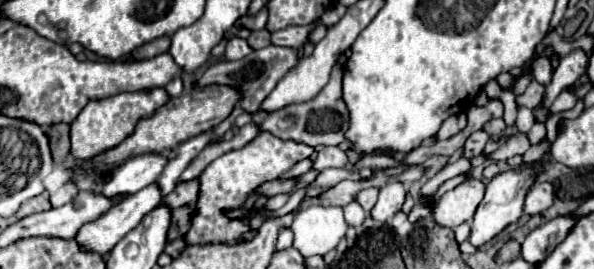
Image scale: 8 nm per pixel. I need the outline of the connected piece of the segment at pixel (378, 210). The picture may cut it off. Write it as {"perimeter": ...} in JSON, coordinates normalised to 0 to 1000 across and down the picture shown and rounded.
{"perimeter":[[[660,665],[650,695],[640,703],[640,725],[636,725],[636,755],[630,762],[626,777],[626,814],[633,822],[650,822],[657,807],[663,807],[677,762],[680,762],[680,740],[684,740],[684,703],[680,703],[680,680]]]}

